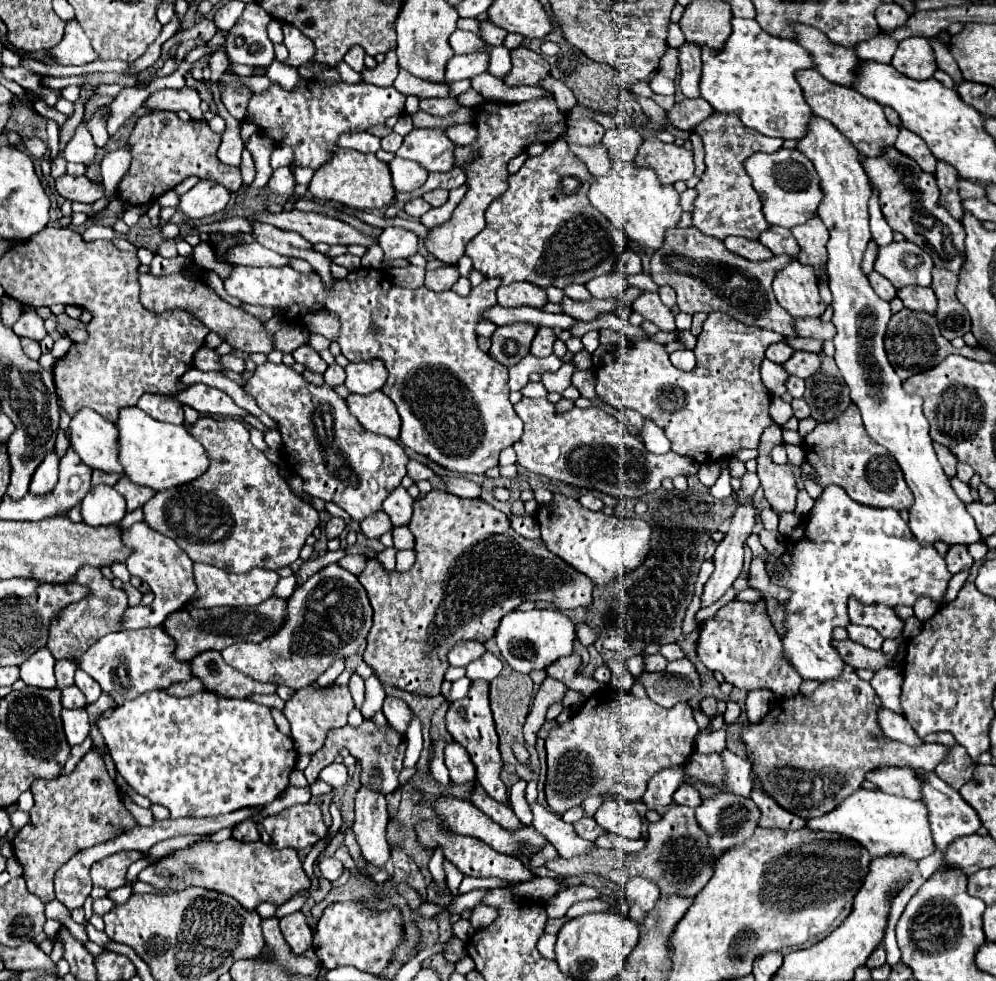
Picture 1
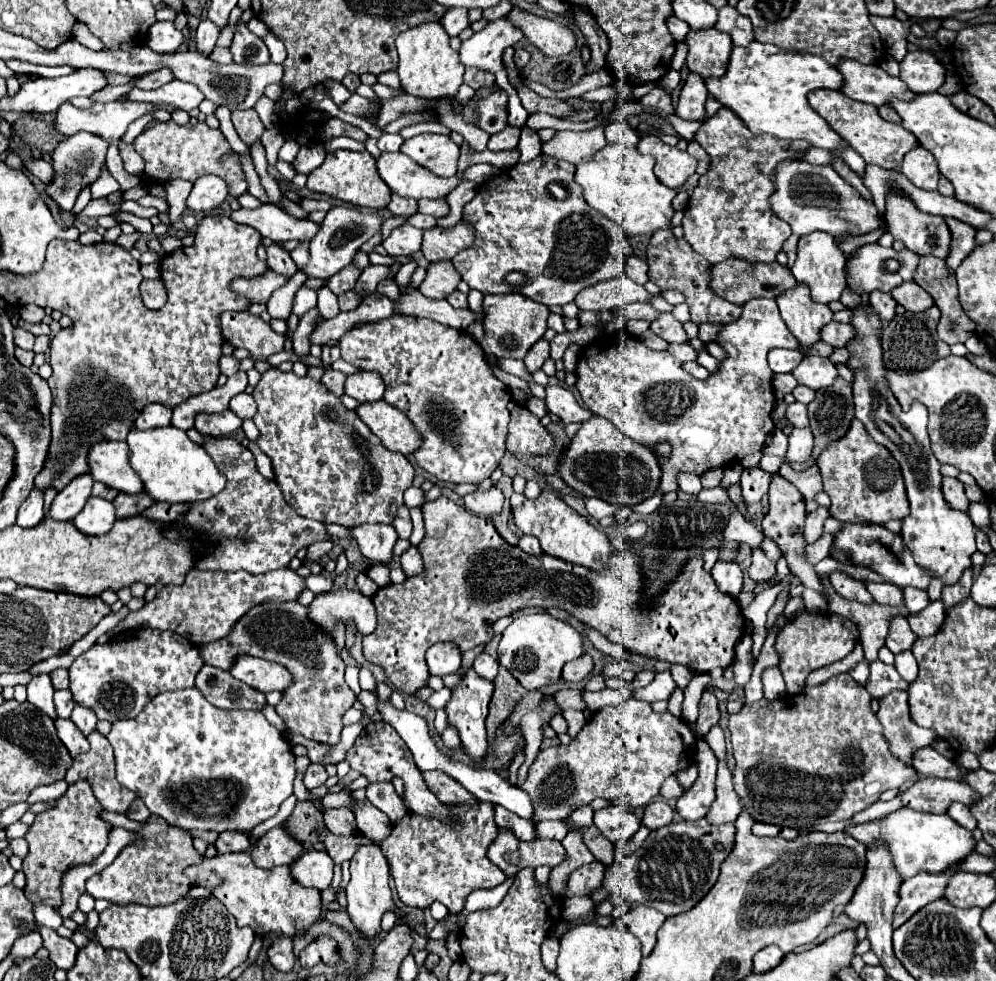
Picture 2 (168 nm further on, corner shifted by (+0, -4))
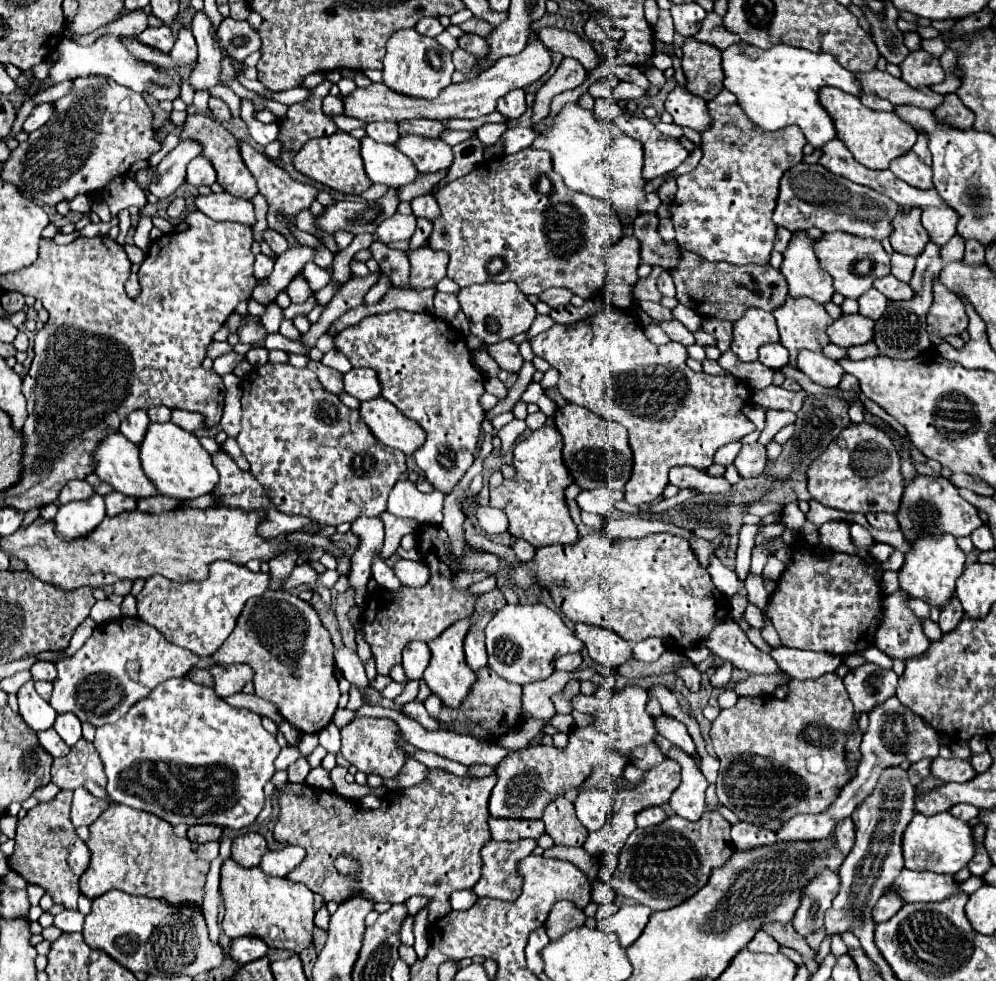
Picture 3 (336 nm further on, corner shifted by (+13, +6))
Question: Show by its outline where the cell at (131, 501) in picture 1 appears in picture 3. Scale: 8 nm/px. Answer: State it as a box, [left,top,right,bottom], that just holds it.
[105,492,137,516]

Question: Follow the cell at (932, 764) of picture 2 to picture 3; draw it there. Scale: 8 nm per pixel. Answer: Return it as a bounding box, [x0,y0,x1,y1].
[931,756,977,782]

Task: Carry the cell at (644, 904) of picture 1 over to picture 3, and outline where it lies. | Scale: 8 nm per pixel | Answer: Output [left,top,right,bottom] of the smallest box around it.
[597,904,651,946]

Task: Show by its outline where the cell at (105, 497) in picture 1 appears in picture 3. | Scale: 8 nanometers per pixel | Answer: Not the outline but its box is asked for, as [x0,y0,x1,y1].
[55,496,105,542]

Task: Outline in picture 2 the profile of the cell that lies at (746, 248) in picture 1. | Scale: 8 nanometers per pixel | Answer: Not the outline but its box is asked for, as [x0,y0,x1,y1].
[710,260,796,304]

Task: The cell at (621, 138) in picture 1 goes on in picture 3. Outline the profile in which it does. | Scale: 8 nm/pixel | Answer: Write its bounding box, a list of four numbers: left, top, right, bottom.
[595,96,623,120]

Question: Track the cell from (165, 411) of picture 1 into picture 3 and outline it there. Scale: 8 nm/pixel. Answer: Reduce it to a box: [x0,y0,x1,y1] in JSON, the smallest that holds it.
[121,410,149,446]

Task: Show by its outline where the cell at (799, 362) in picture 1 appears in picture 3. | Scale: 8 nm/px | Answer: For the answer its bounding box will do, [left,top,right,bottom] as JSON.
[799,350,845,388]

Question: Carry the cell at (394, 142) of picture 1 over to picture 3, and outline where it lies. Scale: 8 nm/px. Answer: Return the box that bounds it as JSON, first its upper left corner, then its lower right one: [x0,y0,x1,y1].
[367,122,399,144]

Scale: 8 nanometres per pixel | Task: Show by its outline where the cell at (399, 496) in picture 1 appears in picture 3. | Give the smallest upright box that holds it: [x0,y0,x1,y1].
[379,512,419,560]

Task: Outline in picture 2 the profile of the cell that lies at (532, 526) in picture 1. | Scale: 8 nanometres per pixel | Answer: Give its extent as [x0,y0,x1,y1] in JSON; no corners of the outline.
[518,536,542,554]

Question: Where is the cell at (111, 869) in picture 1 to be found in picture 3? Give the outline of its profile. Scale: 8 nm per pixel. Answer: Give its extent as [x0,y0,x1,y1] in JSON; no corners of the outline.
[79,804,209,906]

